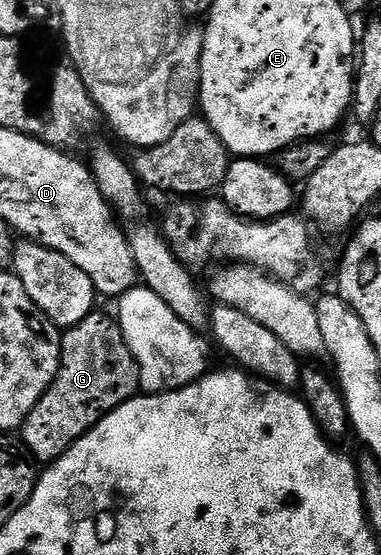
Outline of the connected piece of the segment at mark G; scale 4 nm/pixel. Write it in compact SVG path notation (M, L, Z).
M101 309L83 317L79 325L68 328L61 336L61 364L53 384L43 393L43 397L31 409L31 413L19 428L19 439L26 452L38 464L54 463L76 439L81 439L106 413L115 410L120 403L134 398L141 391L141 374L135 357L123 337L121 327L112 314L104 315Z

